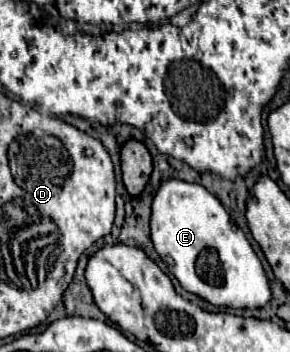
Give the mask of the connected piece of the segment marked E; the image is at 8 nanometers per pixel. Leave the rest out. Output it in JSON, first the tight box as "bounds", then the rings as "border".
{"bounds":[150,177,270,309],"border":[[[174,177],[162,181],[152,201],[150,237],[180,285],[208,303],[254,309],[270,301],[268,277],[258,255],[244,231],[206,187]]]}

